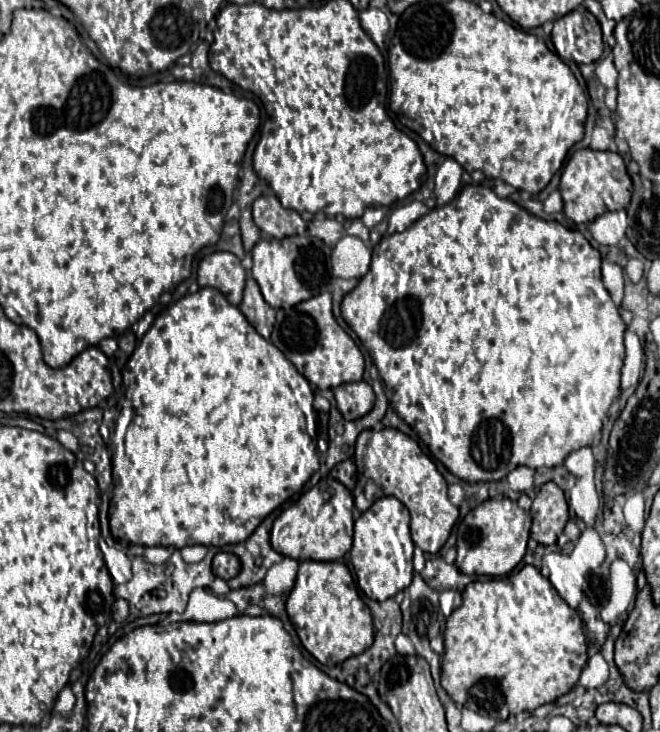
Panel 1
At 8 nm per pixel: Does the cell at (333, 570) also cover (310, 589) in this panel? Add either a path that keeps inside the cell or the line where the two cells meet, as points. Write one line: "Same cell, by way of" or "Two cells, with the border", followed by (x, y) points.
Same cell, by way of (336, 568), (332, 565)

